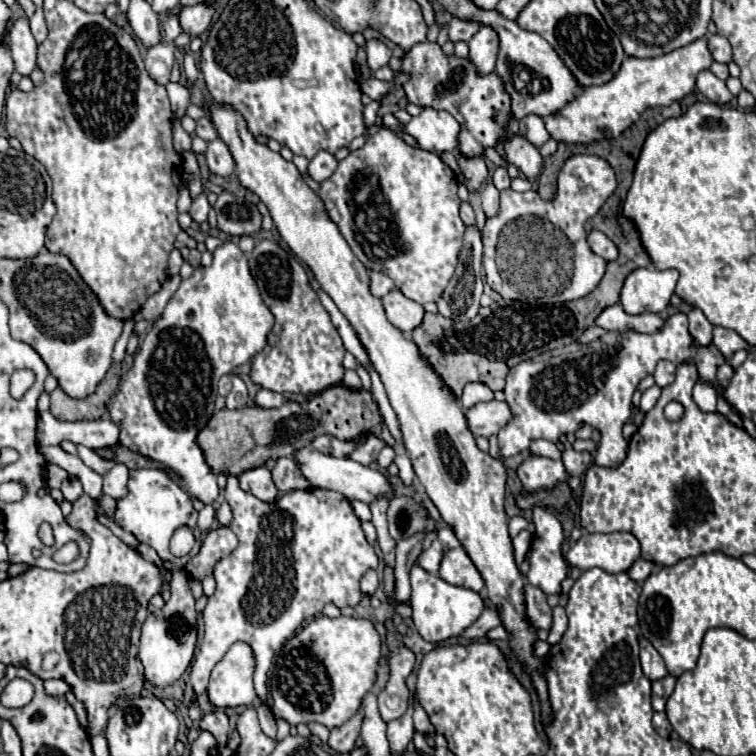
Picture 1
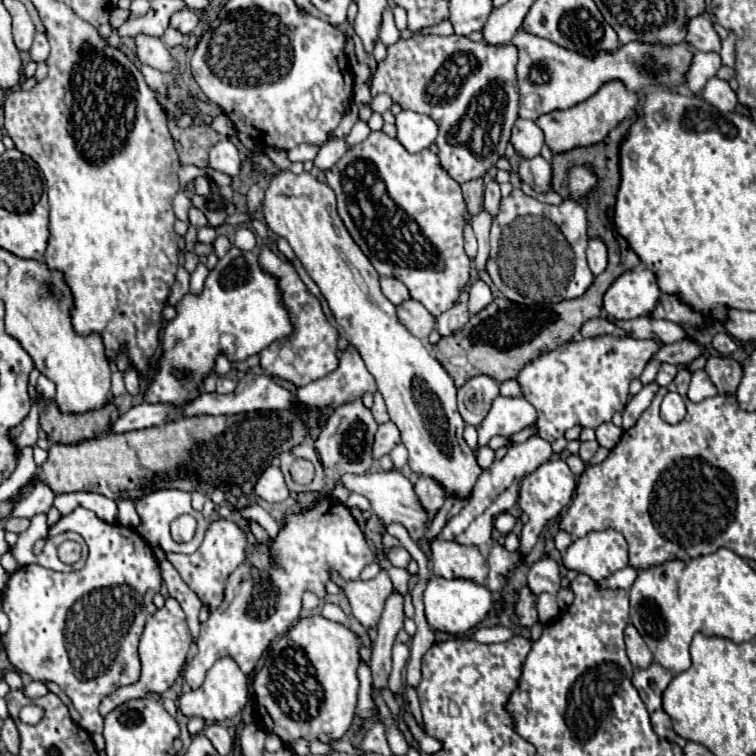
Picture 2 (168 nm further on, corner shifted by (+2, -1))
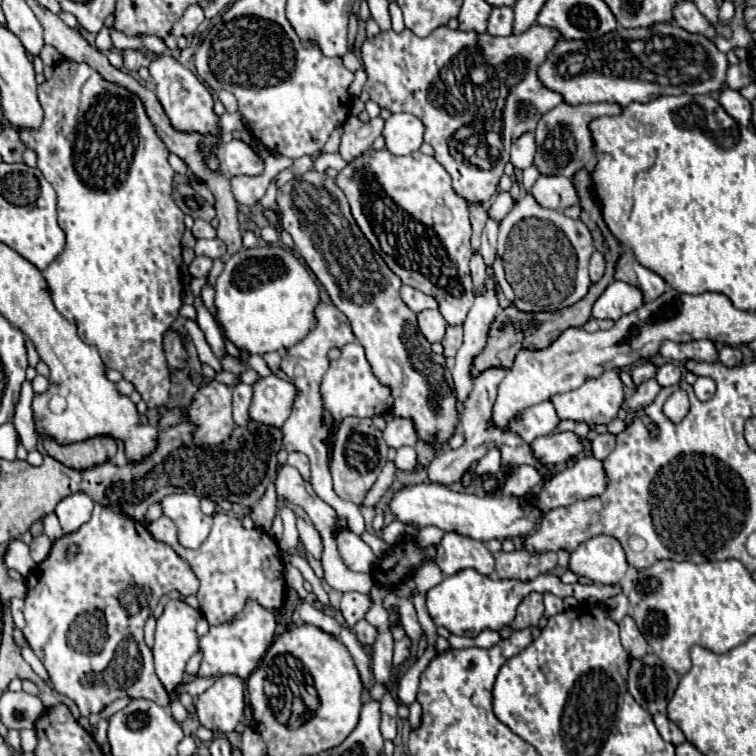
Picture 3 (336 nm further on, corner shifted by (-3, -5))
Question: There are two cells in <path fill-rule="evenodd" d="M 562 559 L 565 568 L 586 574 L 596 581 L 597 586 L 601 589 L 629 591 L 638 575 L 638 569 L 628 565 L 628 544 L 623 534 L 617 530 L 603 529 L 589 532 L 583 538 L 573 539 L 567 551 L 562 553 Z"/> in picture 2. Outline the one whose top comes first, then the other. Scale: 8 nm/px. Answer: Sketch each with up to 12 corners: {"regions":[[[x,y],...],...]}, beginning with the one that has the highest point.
{"regions":[[[617,530],[589,532],[562,553],[565,568],[603,580],[628,565]],[[631,565],[596,581],[601,589],[629,591],[638,569]]]}

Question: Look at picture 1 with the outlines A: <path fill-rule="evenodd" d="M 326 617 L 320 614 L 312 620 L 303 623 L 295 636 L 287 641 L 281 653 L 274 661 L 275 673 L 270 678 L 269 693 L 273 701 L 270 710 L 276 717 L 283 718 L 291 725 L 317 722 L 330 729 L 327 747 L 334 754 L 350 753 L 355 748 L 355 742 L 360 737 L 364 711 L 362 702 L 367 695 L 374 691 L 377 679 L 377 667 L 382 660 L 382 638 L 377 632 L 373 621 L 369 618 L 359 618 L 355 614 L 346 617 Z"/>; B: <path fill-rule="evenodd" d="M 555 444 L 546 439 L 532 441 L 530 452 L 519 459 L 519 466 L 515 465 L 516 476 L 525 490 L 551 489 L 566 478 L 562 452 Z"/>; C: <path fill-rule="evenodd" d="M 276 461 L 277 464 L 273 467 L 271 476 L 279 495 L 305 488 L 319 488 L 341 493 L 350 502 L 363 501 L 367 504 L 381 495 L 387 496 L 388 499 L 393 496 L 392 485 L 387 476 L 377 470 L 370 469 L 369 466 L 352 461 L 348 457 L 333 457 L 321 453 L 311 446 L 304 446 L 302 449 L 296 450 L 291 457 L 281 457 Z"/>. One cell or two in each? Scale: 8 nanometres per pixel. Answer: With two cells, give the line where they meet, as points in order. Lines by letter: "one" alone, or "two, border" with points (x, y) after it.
A: two, border (361, 710), (358, 709), (339, 726), (335, 726), (330, 730)
B: two, border (529, 453), (541, 454), (549, 458), (561, 460)
C: two, border (291, 457), (299, 475), (310, 487)

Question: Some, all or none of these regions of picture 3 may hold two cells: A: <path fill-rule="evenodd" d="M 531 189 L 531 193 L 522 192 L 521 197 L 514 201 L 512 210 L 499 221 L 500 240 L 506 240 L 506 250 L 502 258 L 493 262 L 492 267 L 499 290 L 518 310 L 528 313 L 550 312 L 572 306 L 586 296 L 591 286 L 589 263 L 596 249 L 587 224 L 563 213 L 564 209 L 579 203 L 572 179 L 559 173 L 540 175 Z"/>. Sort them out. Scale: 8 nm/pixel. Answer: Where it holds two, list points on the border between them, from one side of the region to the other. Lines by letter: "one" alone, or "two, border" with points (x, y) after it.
A: two, border (531, 192), (531, 195), (545, 207), (562, 211)

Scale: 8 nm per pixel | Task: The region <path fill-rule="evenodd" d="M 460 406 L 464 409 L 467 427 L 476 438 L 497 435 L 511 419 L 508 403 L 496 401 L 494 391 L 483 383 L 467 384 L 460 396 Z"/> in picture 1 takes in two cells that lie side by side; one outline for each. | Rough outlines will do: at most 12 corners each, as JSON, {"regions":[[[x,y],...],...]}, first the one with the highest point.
{"regions":[[[479,382],[467,384],[460,406],[467,410],[492,401],[494,391]],[[504,400],[464,410],[469,431],[489,438],[511,419]]]}

